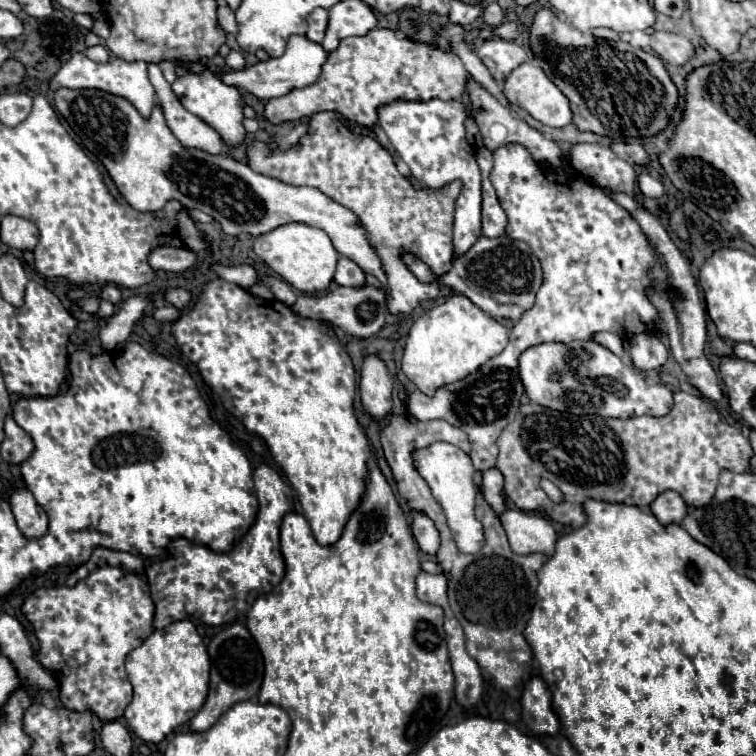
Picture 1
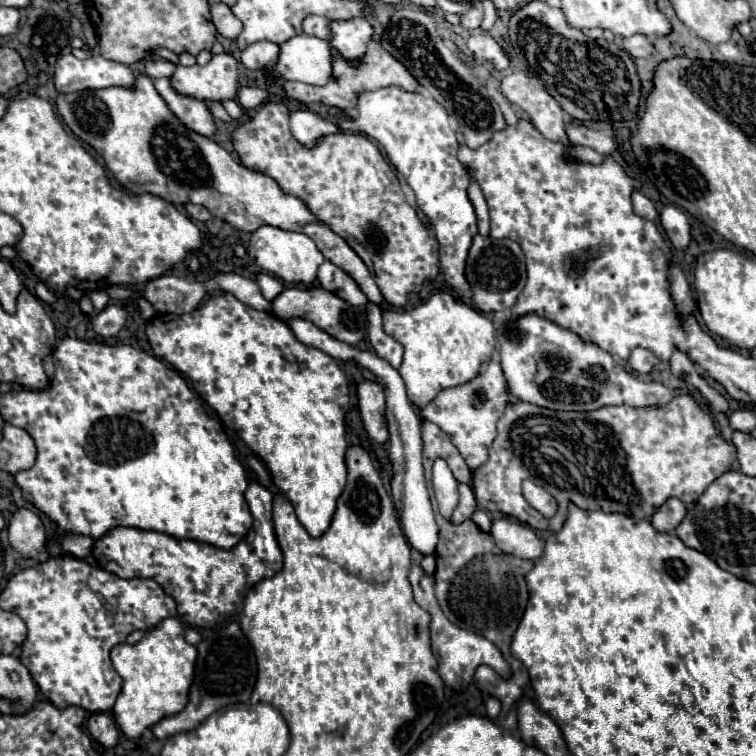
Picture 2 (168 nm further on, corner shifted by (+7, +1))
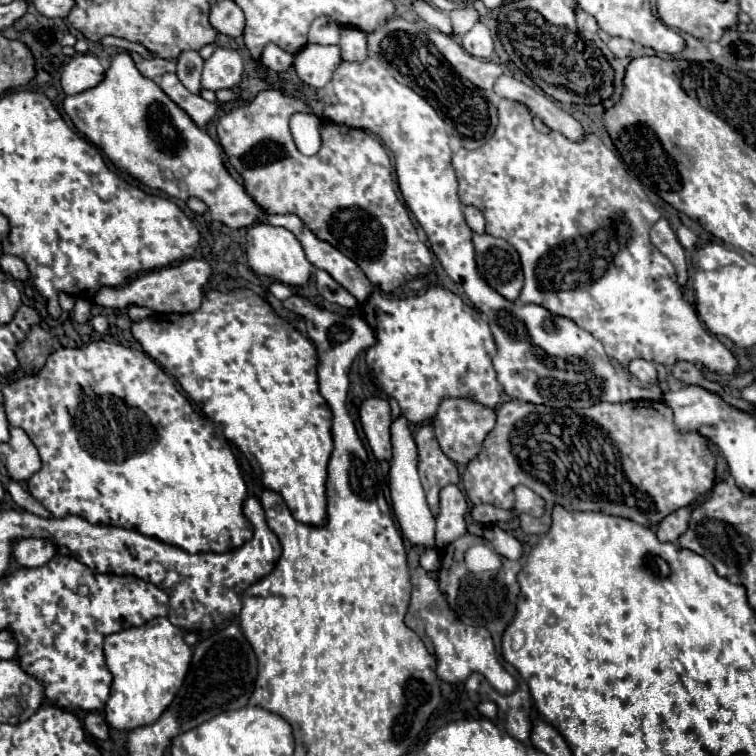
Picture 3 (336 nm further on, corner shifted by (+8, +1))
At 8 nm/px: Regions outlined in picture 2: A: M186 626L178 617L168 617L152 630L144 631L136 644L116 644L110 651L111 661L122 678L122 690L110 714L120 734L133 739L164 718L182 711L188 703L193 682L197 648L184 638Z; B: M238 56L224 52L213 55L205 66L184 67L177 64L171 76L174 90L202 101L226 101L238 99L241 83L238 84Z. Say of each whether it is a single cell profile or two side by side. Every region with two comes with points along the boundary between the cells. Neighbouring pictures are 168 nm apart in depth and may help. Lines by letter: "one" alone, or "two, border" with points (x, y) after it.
A: one
B: one

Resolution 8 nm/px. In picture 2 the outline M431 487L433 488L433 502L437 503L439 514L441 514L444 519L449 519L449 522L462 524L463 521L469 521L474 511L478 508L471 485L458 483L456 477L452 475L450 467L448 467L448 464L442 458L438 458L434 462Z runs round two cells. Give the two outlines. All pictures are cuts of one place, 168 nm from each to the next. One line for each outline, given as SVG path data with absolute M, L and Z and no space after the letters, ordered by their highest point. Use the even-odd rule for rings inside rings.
M444 459L435 460L431 476L433 502L437 503L439 514L444 519L449 519L452 511L458 505L459 485L460 483L452 475L452 471Z
M461 483L459 485L458 505L452 511L449 522L462 524L463 521L469 521L477 508L476 497L474 497L471 485Z

